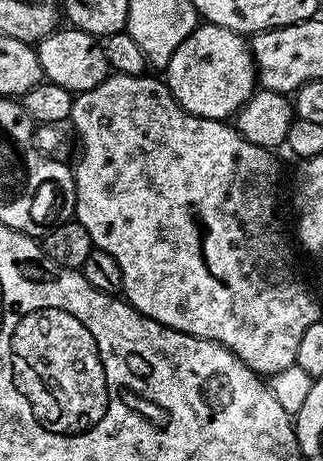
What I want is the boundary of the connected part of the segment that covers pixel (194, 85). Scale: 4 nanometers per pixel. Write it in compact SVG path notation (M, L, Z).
M205 22L199 23L194 32L188 34L170 56L164 69L164 79L170 88L170 94L185 112L209 120L229 121L239 108L249 102L256 91L256 69L254 55L250 53L247 37L240 32L233 32L224 26Z

